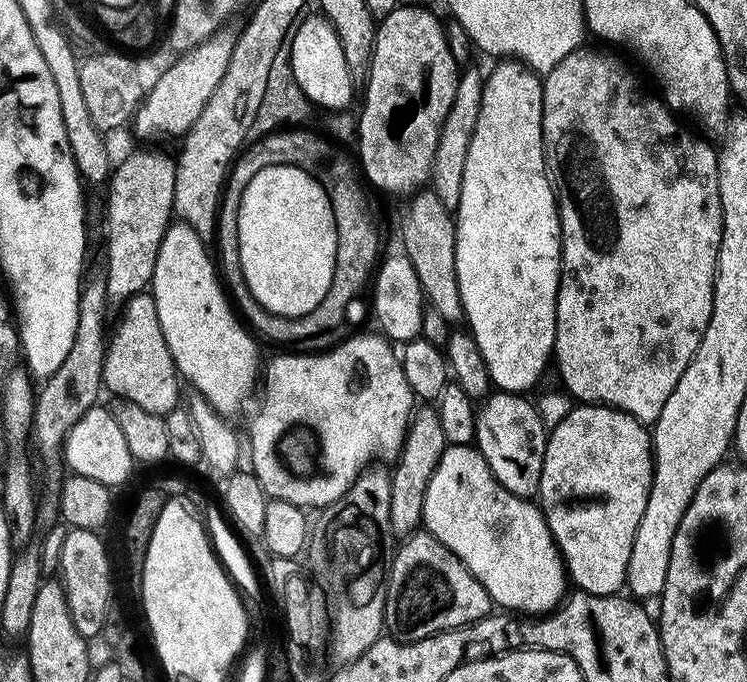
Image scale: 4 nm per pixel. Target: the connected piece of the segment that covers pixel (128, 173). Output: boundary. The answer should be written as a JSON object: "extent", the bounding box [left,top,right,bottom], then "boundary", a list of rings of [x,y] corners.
{"extent":[107,146,177,305],"boundary":[[[144,146],[141,152],[132,152],[124,161],[117,163],[107,181],[108,188],[108,298],[113,305],[123,305],[134,294],[145,291],[153,283],[152,275],[162,246],[162,238],[174,220],[176,207],[177,161],[168,152],[159,152],[159,147]]]}

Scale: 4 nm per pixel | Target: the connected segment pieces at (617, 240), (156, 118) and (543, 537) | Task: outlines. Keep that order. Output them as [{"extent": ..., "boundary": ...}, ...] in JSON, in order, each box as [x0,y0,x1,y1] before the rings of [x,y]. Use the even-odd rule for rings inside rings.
[{"extent":[542,46,722,422],"boundary":[[[581,46],[576,51],[566,54],[554,70],[550,70],[542,80],[544,85],[544,151],[546,153],[546,164],[550,169],[551,179],[554,181],[554,191],[556,194],[556,203],[560,209],[560,285],[556,295],[556,347],[554,349],[554,364],[560,367],[560,380],[566,389],[568,396],[573,401],[586,404],[606,404],[609,408],[621,408],[623,412],[629,412],[635,420],[641,422],[654,422],[662,414],[662,406],[666,406],[666,398],[674,394],[674,386],[678,386],[678,378],[690,366],[702,338],[706,334],[706,326],[710,322],[712,313],[712,295],[716,289],[716,263],[720,253],[720,243],[722,242],[722,202],[720,201],[720,157],[717,149],[711,148],[706,141],[700,140],[692,148],[692,136],[684,132],[682,125],[676,121],[677,113],[664,103],[659,95],[651,96],[648,92],[640,89],[640,84],[636,81],[636,76],[619,60],[616,56],[611,56],[608,52],[595,52],[589,46]],[[693,152],[696,160],[684,160]]]},{"extent":[134,30,236,142],"boundary":[[[221,30],[211,36],[205,44],[195,45],[181,60],[171,61],[171,67],[159,78],[158,82],[147,89],[134,117],[136,132],[144,142],[160,142],[163,136],[183,137],[198,122],[206,102],[218,90],[218,82],[230,66],[230,58],[236,41],[228,30]]]},{"extent":[422,444,570,614],"boundary":[[[449,444],[444,449],[442,458],[430,478],[430,486],[426,486],[422,524],[431,536],[438,538],[438,542],[442,542],[442,546],[446,546],[461,560],[466,566],[466,570],[470,570],[470,574],[474,574],[474,578],[478,578],[478,582],[482,582],[486,594],[490,594],[492,603],[497,609],[507,610],[513,614],[547,614],[560,607],[562,601],[565,599],[566,593],[569,591],[570,577],[564,566],[564,558],[560,554],[560,549],[556,546],[556,539],[552,537],[552,531],[548,529],[548,524],[544,520],[543,511],[535,503],[525,499],[525,497],[516,496],[512,492],[507,492],[494,478],[490,466],[486,462],[486,458],[482,458],[479,448],[472,444]]]}]

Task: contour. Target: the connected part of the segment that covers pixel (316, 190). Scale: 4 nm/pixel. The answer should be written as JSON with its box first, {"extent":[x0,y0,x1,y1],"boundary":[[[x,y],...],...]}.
{"extent":[237,164,336,316],"boundary":[[[273,164],[260,170],[240,197],[237,228],[243,278],[261,309],[275,316],[301,316],[316,309],[325,298],[336,269],[335,209],[330,206],[327,189],[319,179],[314,180],[309,174],[307,169],[291,164]]]}

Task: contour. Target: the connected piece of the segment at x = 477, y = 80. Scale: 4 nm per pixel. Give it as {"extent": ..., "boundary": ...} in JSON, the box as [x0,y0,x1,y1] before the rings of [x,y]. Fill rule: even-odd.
{"extent":[430,68,485,210],"boundary":[[[468,68],[459,73],[460,81],[456,87],[454,106],[450,106],[450,114],[446,114],[446,122],[440,131],[438,150],[435,163],[432,164],[430,188],[442,198],[442,202],[450,210],[455,210],[460,204],[462,194],[462,176],[466,170],[466,156],[470,154],[470,144],[474,138],[474,130],[478,126],[478,114],[482,106],[482,90],[485,77],[480,76],[476,68]]]}

